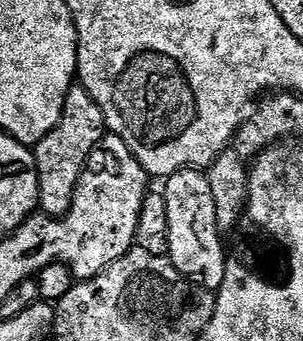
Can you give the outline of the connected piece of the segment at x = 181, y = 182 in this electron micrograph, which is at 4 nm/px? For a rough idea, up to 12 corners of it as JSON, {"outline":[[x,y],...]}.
{"outline":[[210,176],[166,178],[168,256],[222,282],[229,258]]}

